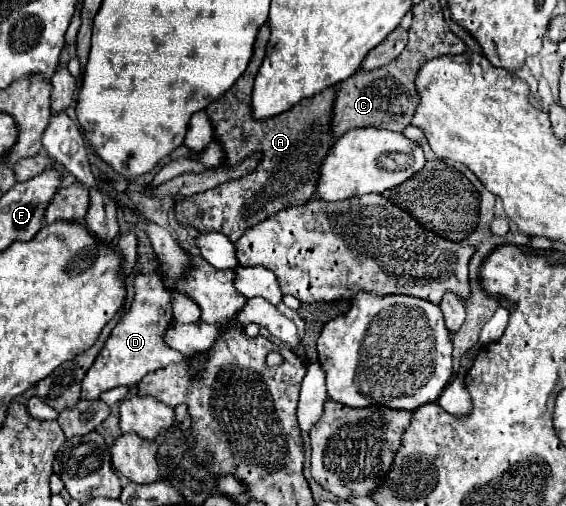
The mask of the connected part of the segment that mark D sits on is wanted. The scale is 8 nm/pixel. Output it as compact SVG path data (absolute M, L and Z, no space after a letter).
M140 274L134 280L136 296L128 314L116 324L110 338L106 340L102 352L86 372L82 380L82 398L100 400L100 396L116 386L136 386L148 372L168 366L170 362L186 360L176 350L168 348L162 340L166 328L172 322L172 302L170 294L158 274Z

